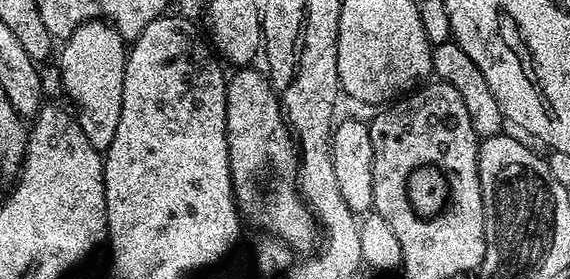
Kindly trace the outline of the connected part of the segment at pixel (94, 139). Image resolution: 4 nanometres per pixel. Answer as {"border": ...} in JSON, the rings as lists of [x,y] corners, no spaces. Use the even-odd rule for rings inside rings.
{"border":[[[89,21],[80,24],[73,35],[63,40],[58,64],[64,82],[64,95],[72,98],[71,106],[84,139],[101,153],[107,152],[118,130],[118,117],[122,117],[122,81],[126,40],[107,21]]]}

